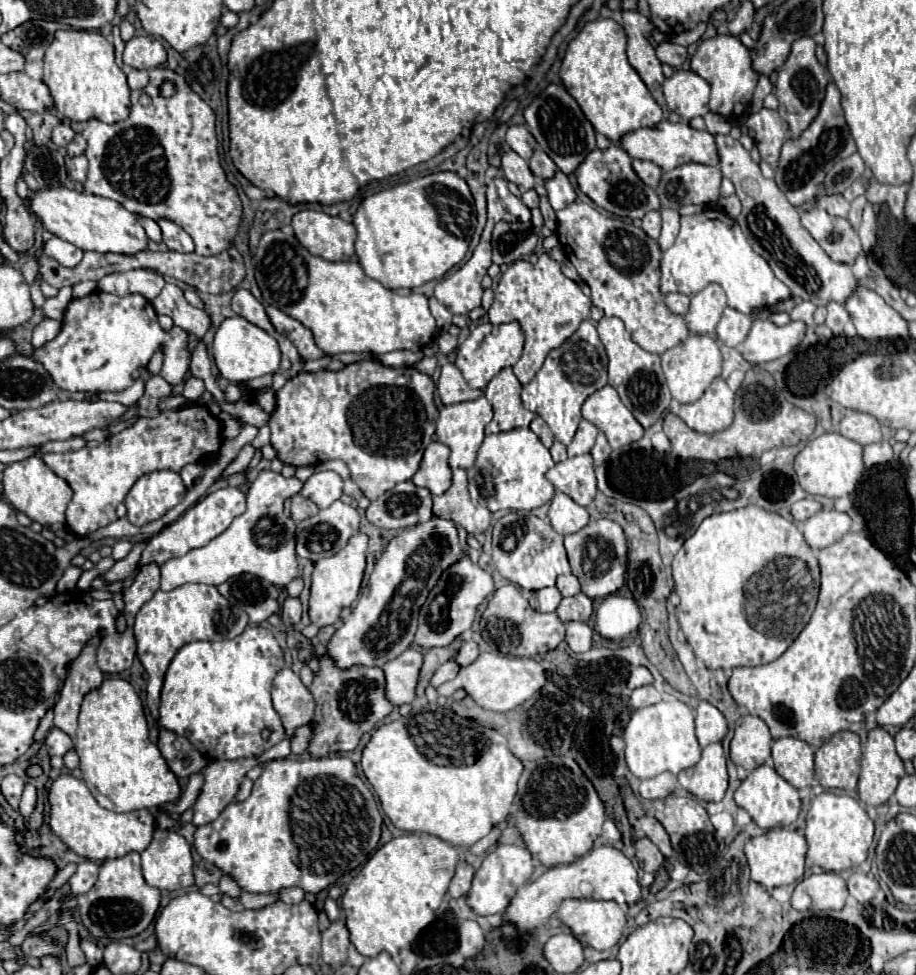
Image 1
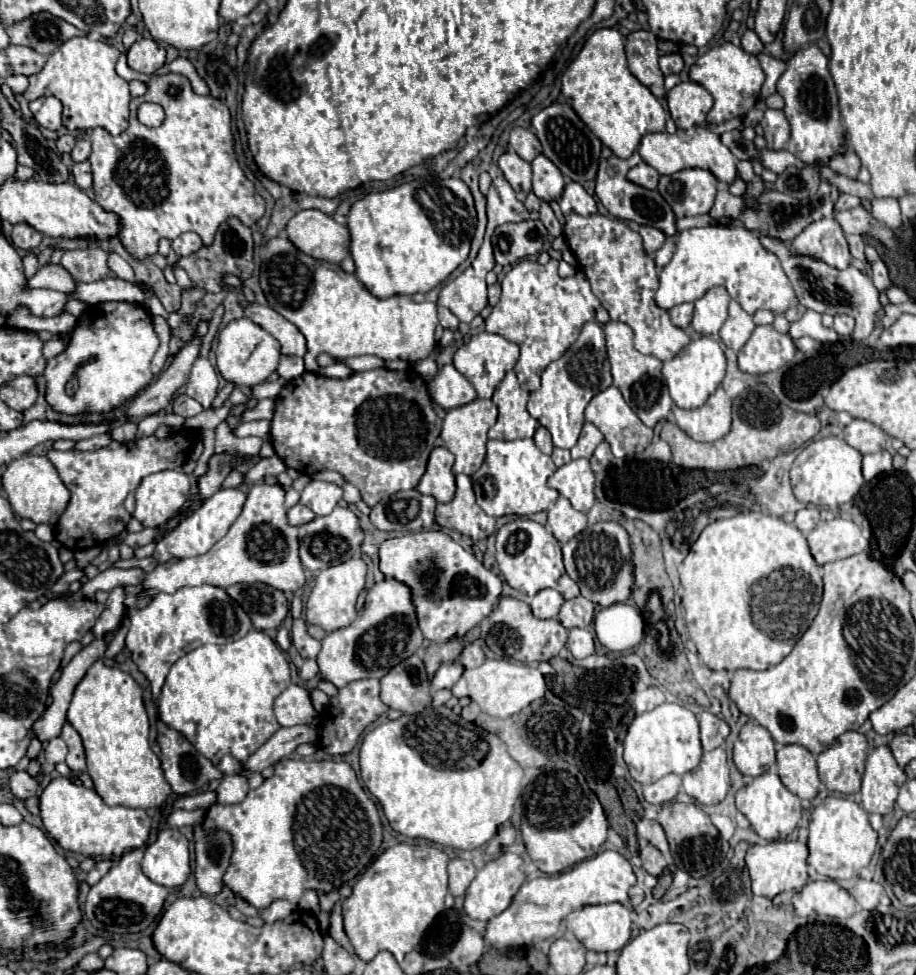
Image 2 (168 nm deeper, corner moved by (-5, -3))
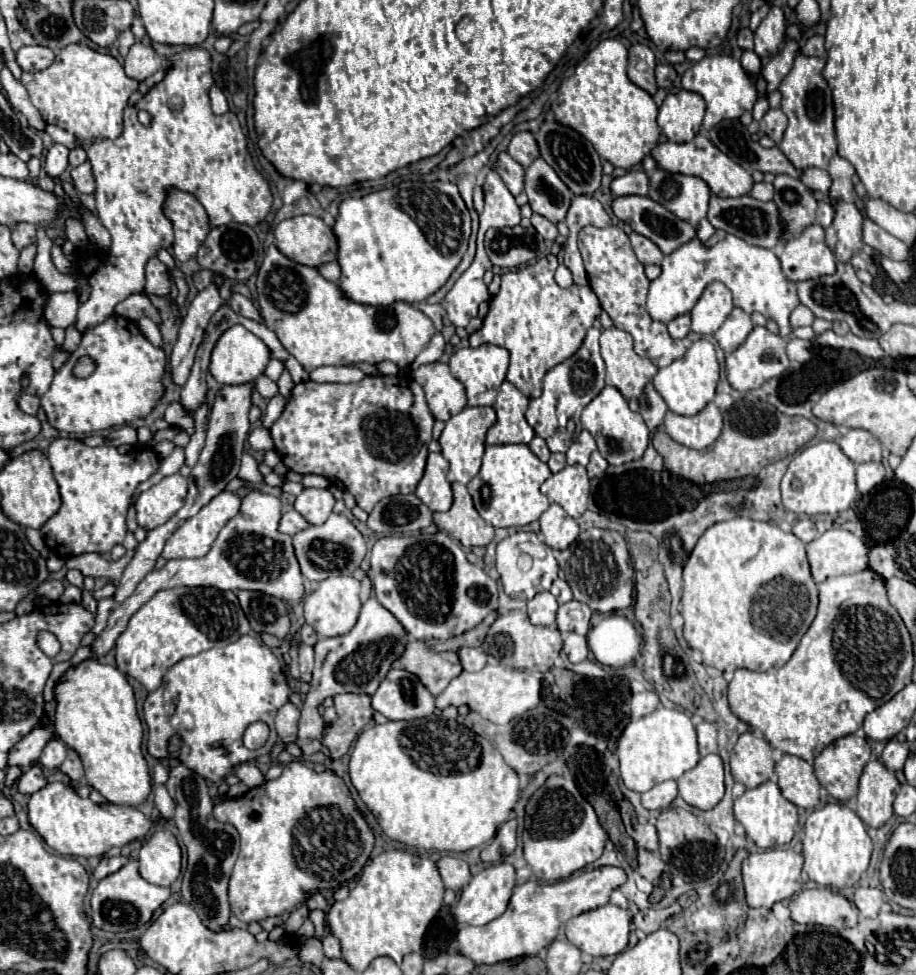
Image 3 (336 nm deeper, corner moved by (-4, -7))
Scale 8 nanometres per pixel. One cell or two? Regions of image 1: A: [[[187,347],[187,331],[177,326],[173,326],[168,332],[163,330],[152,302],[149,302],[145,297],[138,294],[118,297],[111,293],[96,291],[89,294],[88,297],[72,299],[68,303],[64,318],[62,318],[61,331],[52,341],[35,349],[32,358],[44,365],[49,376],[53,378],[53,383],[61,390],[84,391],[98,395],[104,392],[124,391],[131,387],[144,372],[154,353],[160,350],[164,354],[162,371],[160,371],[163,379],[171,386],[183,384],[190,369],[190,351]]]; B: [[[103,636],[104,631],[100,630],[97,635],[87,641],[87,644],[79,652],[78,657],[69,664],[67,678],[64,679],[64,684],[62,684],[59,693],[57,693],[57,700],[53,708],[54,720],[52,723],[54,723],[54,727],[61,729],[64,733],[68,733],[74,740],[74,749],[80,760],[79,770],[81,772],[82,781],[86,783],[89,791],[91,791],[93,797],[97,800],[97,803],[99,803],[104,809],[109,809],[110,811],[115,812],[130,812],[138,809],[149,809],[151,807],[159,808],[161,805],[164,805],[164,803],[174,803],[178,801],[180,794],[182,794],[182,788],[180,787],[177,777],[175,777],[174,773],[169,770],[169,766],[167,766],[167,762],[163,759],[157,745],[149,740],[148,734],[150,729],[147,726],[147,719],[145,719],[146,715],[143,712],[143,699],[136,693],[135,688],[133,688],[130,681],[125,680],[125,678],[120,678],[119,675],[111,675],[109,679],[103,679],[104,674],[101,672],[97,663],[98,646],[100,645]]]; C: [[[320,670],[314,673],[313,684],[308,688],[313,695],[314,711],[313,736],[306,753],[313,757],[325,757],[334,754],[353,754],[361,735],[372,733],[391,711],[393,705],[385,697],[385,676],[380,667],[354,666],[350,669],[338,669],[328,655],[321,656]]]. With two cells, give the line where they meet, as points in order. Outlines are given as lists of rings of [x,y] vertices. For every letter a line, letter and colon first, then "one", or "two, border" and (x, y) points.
A: one
B: two, border (104, 679), (82, 699), (77, 713), (75, 736), (72, 738)
C: one

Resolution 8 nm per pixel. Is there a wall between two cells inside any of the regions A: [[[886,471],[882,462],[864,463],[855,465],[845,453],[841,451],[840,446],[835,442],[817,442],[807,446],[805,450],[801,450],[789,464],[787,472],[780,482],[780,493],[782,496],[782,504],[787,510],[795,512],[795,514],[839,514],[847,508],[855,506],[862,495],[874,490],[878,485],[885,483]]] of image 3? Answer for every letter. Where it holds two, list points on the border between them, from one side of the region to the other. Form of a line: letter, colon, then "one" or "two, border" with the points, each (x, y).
A: two, border (856, 465), (855, 484), (857, 491), (861, 495)

